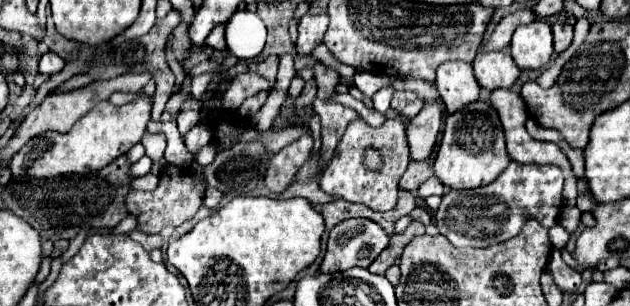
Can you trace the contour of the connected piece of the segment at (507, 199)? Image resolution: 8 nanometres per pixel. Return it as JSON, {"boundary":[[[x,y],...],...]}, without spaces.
{"boundary":[[[511,161],[509,167],[489,185],[479,189],[449,191],[435,213],[435,223],[443,237],[455,247],[491,247],[519,235],[525,221],[537,219],[545,229],[557,223],[563,207],[563,173],[553,165],[521,165]]]}

